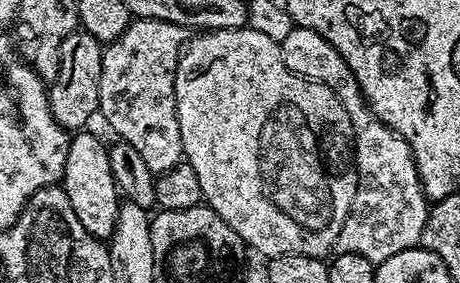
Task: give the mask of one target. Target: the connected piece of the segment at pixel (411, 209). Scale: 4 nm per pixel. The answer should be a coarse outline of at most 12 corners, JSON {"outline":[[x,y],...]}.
{"outline":[[314,29],[279,40],[295,75],[372,123],[376,265],[417,246],[428,220],[410,145],[368,108],[342,53]]}

